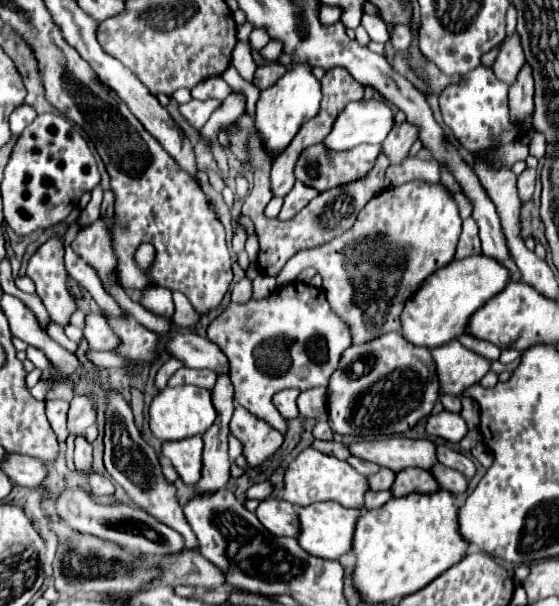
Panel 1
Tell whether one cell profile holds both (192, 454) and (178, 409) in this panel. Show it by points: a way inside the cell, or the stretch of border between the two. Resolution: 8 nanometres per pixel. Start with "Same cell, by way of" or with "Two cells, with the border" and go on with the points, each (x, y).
Two cells, with the border (163, 442), (181, 441), (187, 439), (188, 437), (195, 437), (196, 435), (202, 436)

